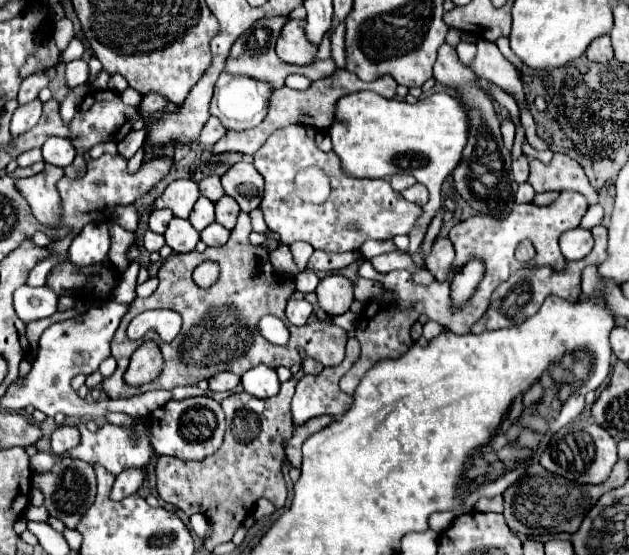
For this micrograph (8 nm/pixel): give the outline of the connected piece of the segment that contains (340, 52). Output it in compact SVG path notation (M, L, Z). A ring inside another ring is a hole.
M339 23L337 27L333 27L333 33L331 33L331 59L335 61L335 67L337 69L343 69L345 67L343 37L345 37L345 25Z

